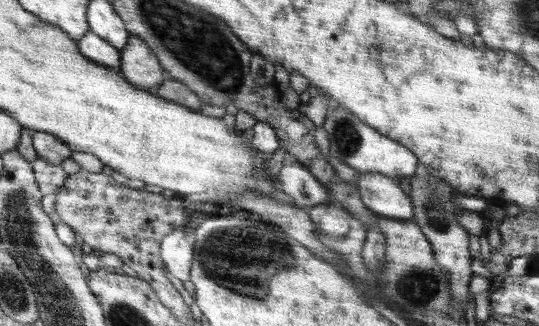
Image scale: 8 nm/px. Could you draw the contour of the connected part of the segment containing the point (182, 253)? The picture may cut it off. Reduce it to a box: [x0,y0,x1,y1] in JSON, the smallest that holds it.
[159,227,194,282]

